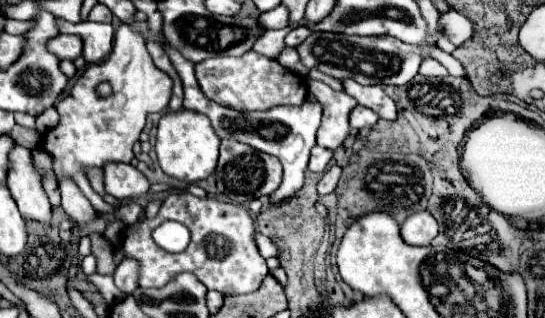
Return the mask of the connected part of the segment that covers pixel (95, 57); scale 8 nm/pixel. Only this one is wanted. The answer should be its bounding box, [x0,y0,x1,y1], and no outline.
[56,18,114,64]

